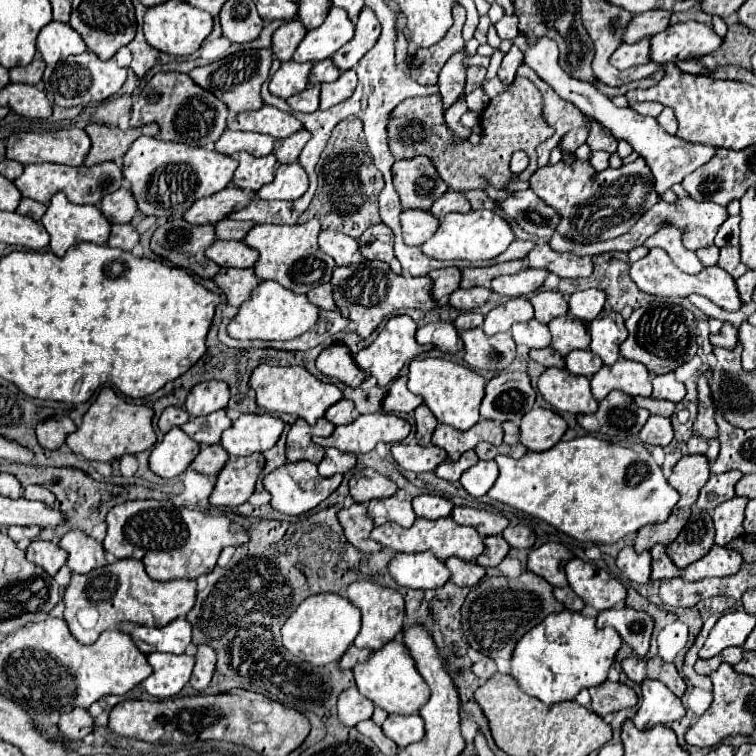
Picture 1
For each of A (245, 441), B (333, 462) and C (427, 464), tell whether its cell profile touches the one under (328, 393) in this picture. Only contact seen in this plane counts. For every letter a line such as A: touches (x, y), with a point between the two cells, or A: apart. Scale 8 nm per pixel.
A: touches (269, 412)
B: apart
C: apart

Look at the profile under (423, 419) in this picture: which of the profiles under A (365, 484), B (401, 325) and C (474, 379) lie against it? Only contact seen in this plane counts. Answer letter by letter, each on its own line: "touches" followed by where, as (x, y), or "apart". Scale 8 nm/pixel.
A: apart
B: apart
C: touches (431, 412)

